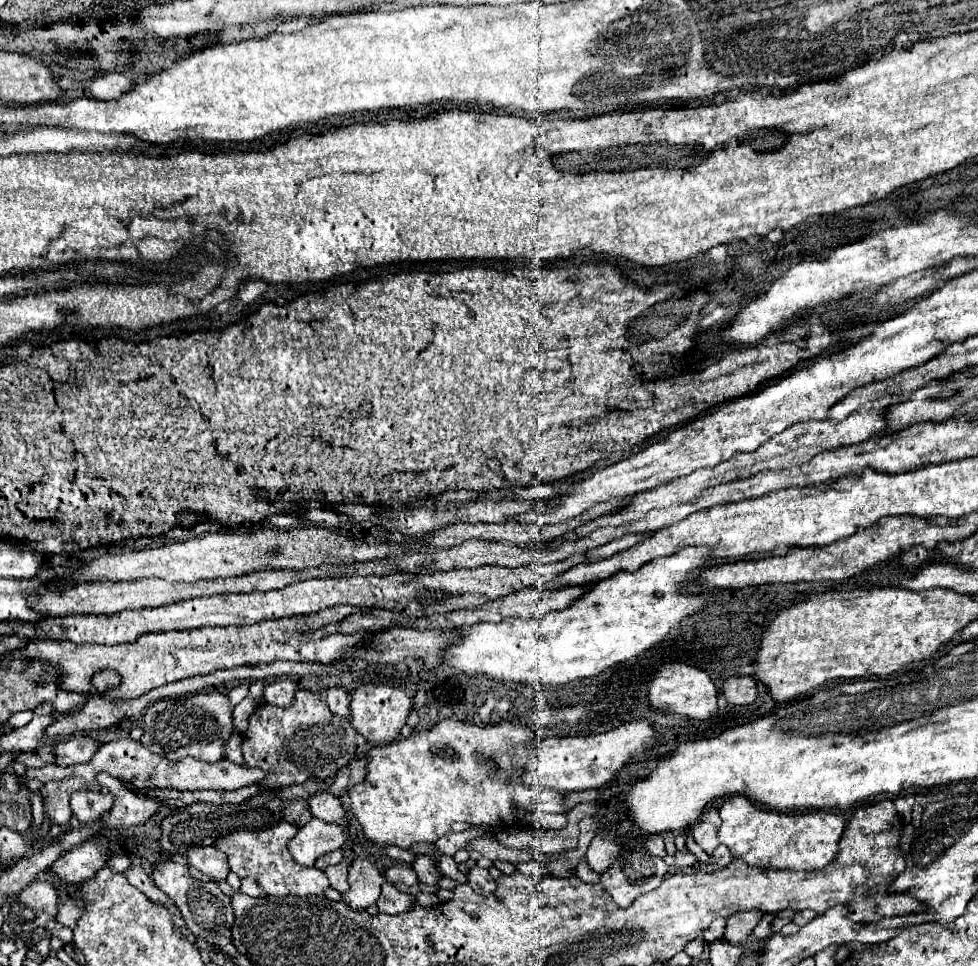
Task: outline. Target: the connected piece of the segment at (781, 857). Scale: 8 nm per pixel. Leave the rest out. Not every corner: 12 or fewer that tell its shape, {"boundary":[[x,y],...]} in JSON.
{"boundary":[[731,796],[719,842],[749,866],[815,870],[845,820]]}

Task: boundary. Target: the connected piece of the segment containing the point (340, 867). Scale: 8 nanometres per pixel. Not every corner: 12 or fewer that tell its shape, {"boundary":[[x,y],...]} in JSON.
{"boundary":[[343,860],[327,866],[325,874],[331,888],[347,892],[349,862]]}

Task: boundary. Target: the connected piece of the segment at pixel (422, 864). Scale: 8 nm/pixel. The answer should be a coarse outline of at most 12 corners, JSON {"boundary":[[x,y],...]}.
{"boundary":[[417,856],[411,866],[419,882],[437,884],[439,874],[429,856]]}

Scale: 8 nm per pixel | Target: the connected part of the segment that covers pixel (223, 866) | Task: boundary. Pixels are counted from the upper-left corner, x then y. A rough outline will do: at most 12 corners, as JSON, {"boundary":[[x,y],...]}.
{"boundary":[[215,846],[187,850],[191,866],[207,876],[225,880],[227,856]]}

